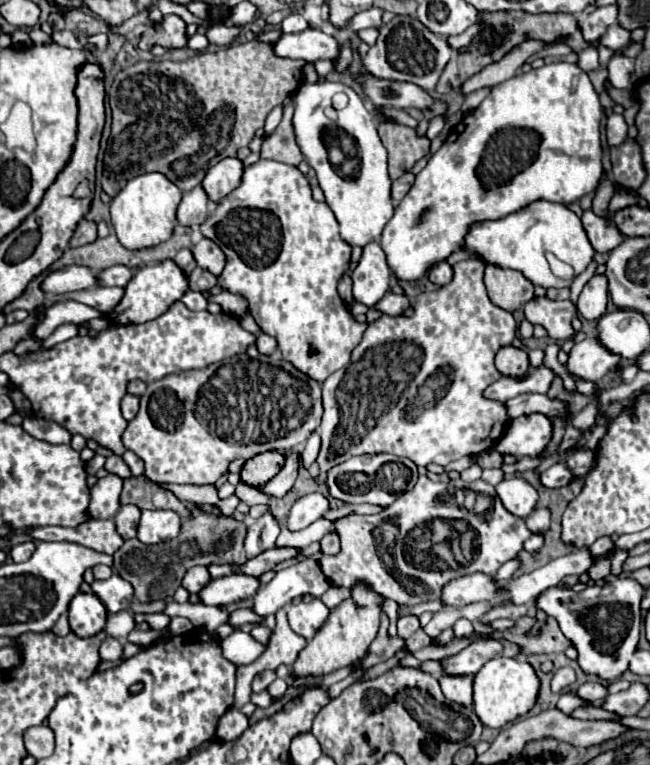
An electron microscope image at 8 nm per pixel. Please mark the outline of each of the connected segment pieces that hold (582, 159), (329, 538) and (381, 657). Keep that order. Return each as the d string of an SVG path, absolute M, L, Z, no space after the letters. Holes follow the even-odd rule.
M571 62L545 64L541 68L515 74L513 78L493 86L489 96L479 104L479 108L475 108L471 114L465 114L463 120L451 130L443 146L417 174L409 194L401 200L401 204L395 208L393 218L383 228L381 248L387 254L387 264L391 272L401 280L419 280L427 274L429 266L445 260L451 252L461 250L463 236L467 234L471 222L507 216L539 198L559 204L571 204L581 196L593 192L603 174L599 142L601 110L603 108L599 104L599 96L589 76ZM519 130L535 132L539 136L539 146L533 160L529 160L527 166L519 168L517 172L513 168L513 144L507 144L507 132Z
M327 534L321 540L321 548L323 548L323 554L337 554L340 550L340 540L337 534Z
M383 614L381 617L379 634L377 634L377 638L371 642L371 648L369 648L369 650L371 650L371 654L369 654L369 658L367 658L367 660L363 660L363 662L361 662L361 666L371 668L371 666L375 666L375 664L385 662L387 658L391 658L399 648L405 648L401 638L389 638L389 623L389 618Z

